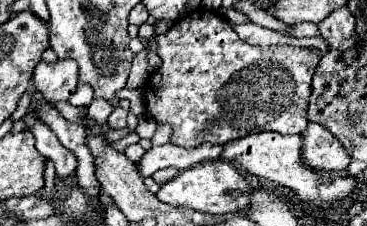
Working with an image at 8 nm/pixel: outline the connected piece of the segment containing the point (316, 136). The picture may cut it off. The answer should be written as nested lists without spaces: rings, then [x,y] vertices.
[[[310,122],[302,134],[302,160],[312,170],[344,170],[350,164],[350,154],[330,130]]]

